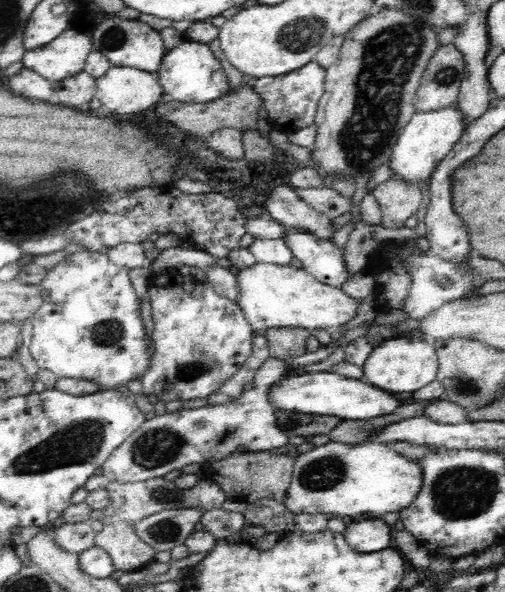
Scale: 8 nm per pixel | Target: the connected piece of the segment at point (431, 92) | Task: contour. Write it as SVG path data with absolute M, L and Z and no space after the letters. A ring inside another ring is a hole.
M451 43L438 49L427 62L412 100L417 113L451 107L459 96L459 82L465 68L463 56Z

